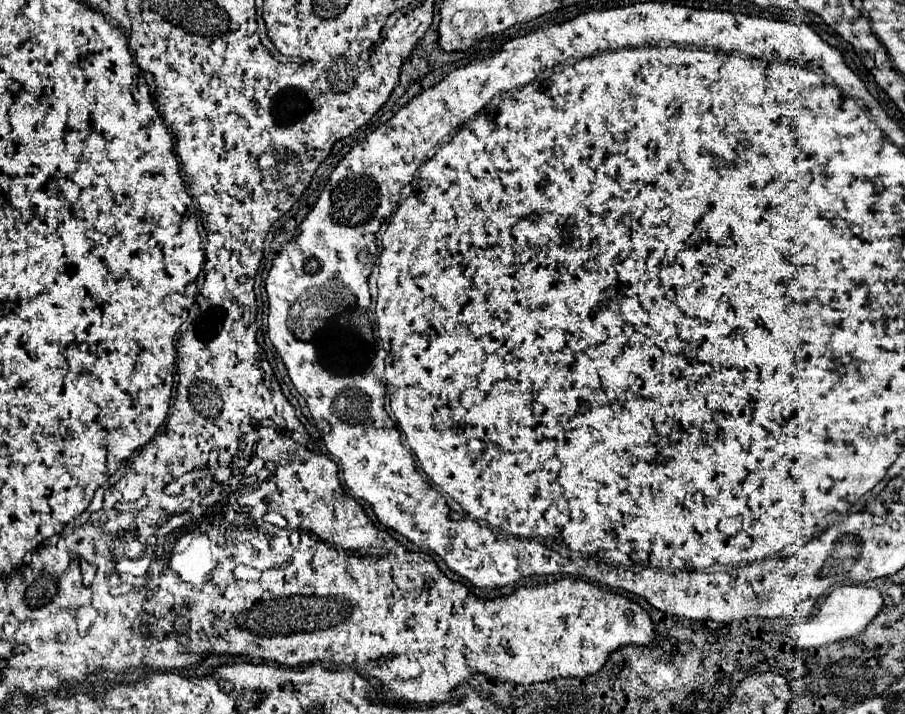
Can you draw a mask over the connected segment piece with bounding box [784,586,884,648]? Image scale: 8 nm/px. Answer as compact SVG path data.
M836 586L828 598L822 602L820 610L816 616L810 620L798 624L792 622L784 628L784 634L792 638L800 648L820 648L826 646L828 642L840 642L844 638L858 636L866 630L866 626L882 612L884 608L884 598L878 588L868 588L868 586Z

